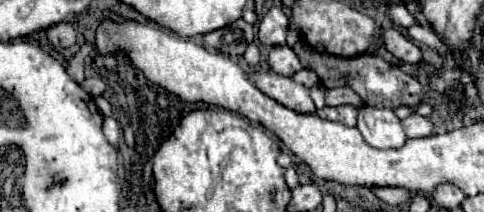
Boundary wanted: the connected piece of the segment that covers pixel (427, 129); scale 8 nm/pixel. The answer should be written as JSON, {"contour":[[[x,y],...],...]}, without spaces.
{"contour":[[[410,114],[408,118],[404,118],[402,128],[406,130],[408,138],[420,138],[420,136],[432,134],[432,122],[424,116],[418,116],[418,114]]]}

